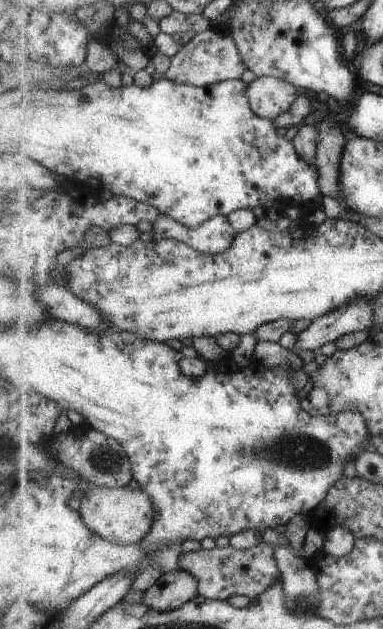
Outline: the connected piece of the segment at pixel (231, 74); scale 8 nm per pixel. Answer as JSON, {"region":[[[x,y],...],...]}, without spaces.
{"region":[[[210,27],[183,44],[182,49],[170,58],[170,67],[163,77],[179,84],[206,87],[226,80],[240,80],[246,69],[249,67],[245,64],[233,34]]]}

